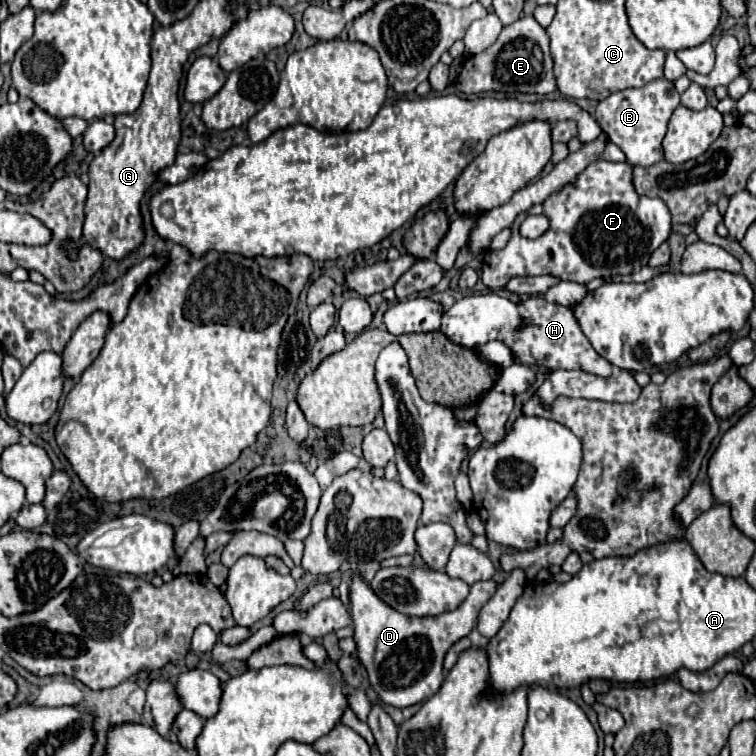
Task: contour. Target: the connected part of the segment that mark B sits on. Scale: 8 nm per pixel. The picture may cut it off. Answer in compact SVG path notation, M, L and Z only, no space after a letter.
M662 77L640 89L612 93L608 99L598 103L596 121L600 123L602 131L608 133L608 139L624 151L626 161L632 167L650 167L662 159L662 139L666 135L666 125L678 105L680 95L674 89L674 83Z

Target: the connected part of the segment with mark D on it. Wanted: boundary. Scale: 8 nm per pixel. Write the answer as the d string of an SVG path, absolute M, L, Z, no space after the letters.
M354 575L350 587L350 615L354 623L354 641L358 647L360 663L366 667L370 687L376 691L380 701L394 707L410 707L432 697L444 681L442 663L446 651L474 629L478 611L496 593L496 589L498 583L494 579L478 581L476 585L472 585L470 595L456 611L442 613L436 617L414 619L382 603L368 587L368 583L360 575Z

